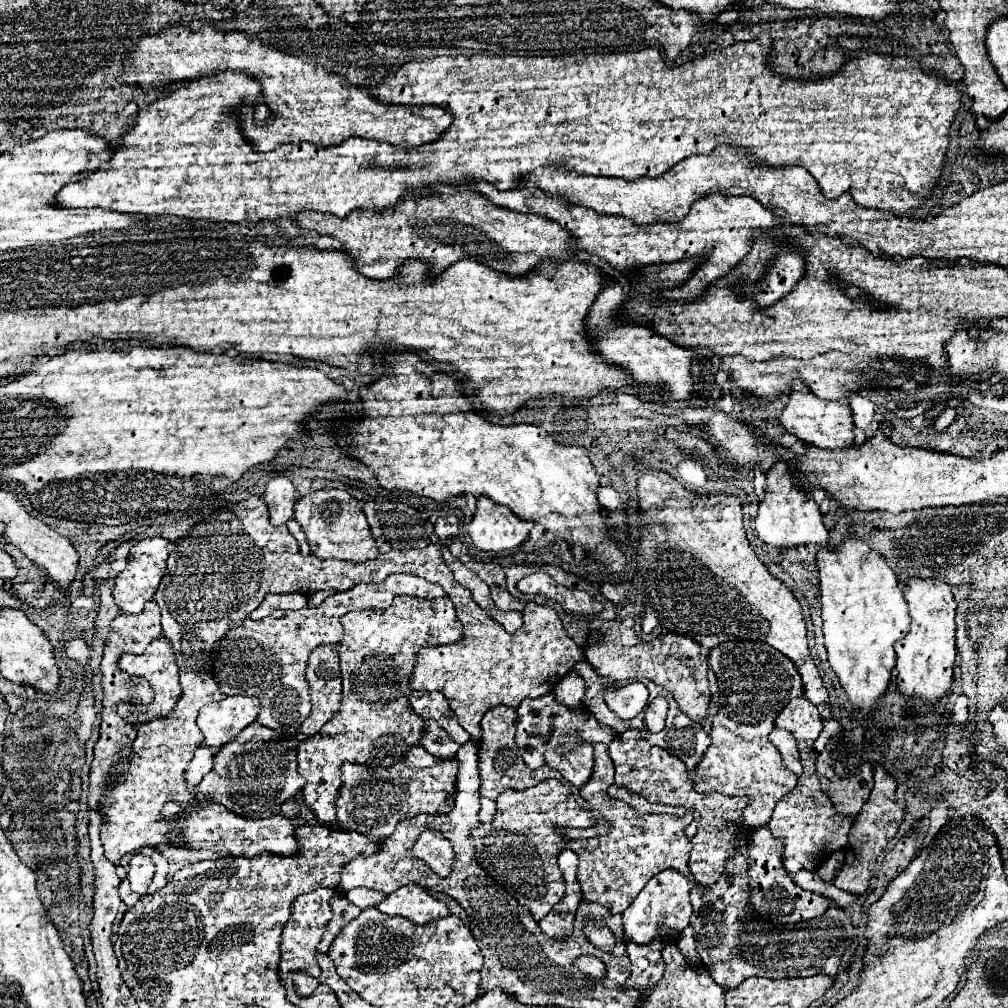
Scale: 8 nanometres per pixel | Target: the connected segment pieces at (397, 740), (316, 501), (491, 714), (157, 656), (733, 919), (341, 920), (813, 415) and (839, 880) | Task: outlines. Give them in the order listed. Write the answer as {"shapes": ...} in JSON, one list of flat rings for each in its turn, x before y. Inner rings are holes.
{"shapes":[[[398,595,390,607,382,609,382,611,354,611,354,613,348,613,340,619,340,623,344,625,344,637,340,641,340,669,342,669,342,699,340,699,340,709,338,713,312,737,306,737,300,747,298,747,298,771,300,775,306,779,306,785,302,789,302,797,304,797,304,805,314,811,316,819,322,823,322,825,328,825,332,829,338,829,336,827,336,795,340,793,340,767,350,761,350,763,360,763,360,765,368,765,368,767,392,767,396,765,404,751,408,751,408,747,416,747,420,745,420,739,422,739,422,731,424,731,424,721,414,713,412,705,410,705,410,699,408,695,412,695,412,689,410,689,410,675,414,671,414,665,416,665,416,655,420,649,424,647,438,647,438,645,448,645,448,643,454,643,462,637,462,625,456,617,456,611,454,611,454,605,448,597,440,597,440,599,418,599,418,597,410,597,410,595]],[[320,489,302,499,298,499,294,509,294,519,306,533,310,551,320,559,344,559,344,561,368,561,378,557,378,543,366,523,362,503,340,489]],[[500,705,500,707,494,707,490,709,484,717,482,717,482,737,478,741,478,763,480,763,480,777,482,777,482,787,480,787,480,793,482,797,488,797,492,801,496,801,496,797,504,791,504,789,526,789,526,787,532,787,540,781,546,781,546,779,555,778,564,784,569,785,570,791,574,796,578,805,583,809,589,809,588,803,584,801,580,795,580,790,568,783,558,771,550,769,548,765,532,771,526,767,526,763,522,761,520,757,520,751,518,747,514,745,514,721,516,721,516,711,512,707,506,707,506,705]],[[160,637,160,639,152,641,144,655,130,655,130,653,122,655,118,659,118,665,120,665,122,671,126,671,130,675,138,675,138,677,148,679,152,689,154,689,152,705,148,709,144,709,144,721,164,717,164,715,168,715,174,709,174,705,176,705,176,701,180,697,180,681,178,681,178,667,176,667,174,651,172,651,172,647,170,647,166,637]],[[736,853,728,859,724,875,718,883,710,887,700,887,694,891,690,925,694,927,696,951,700,953,706,967,712,969,712,979,724,987,732,989,748,977,810,977,824,973,834,977,840,967,842,949,846,949,854,937,852,921,840,907,830,907,822,917,774,927,766,925,748,911,748,877,746,877,746,855],[764,963,784,963,782,967,772,967,772,973,764,973]],[[336,893,334,899,332,899,332,911,334,911,334,917,332,921,328,923,326,931,324,931,324,937,318,945,318,951,320,953,328,953,328,947,332,945,332,939,352,921,356,919,356,915,360,915,360,909,352,903,348,903,348,899,344,897,344,893]],[[796,381,796,389,790,393,790,401,784,407,780,416,780,423,788,433,796,435,800,441,812,443,818,449,834,451,834,449,846,449,848,445,854,443,854,421,852,421,852,411,846,399,840,401,824,401,816,397,804,381]],[[876,767,874,771,874,789,870,793,870,799,866,801,866,805,862,807,856,823,852,825,850,831,850,839,848,845,844,847,844,865,838,871,838,875,834,877,834,885,842,891,848,891,852,895,862,895,868,887,876,857,884,851,884,847,888,845,888,841,896,835,898,825,904,817,904,811,900,807,896,807,896,781,892,781,892,777,888,777,888,773,882,767]]]}

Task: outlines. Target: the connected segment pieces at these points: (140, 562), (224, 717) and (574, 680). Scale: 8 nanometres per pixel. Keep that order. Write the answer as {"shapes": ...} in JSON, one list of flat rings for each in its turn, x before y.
{"shapes":[[[148,537,132,547,128,567,122,573,118,573,116,585,114,585,114,601,124,613,140,613,144,603,154,597,154,593,164,577,168,555,170,555,168,541,162,537]],[[232,695,202,707,198,715,198,727,204,733,204,743,214,749,224,747,224,743,254,723,258,713,260,699,246,695]],[[576,671,564,675,564,679,552,689,554,699,570,709,584,709,584,693,586,693,586,683,582,675,578,675]]]}

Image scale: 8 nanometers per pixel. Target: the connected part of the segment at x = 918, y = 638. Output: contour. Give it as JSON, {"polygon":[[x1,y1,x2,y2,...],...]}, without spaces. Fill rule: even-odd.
{"polygon":[[910,579,904,593,910,607,910,631,900,639,896,649,896,687,904,697,922,699,930,705,936,705,942,697,948,695,952,685,952,669,956,663,956,645,954,645,954,613,956,603,950,593,948,583,938,579]]}

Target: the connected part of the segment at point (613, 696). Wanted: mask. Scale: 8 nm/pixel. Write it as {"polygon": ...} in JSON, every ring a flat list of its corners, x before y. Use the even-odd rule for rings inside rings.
{"polygon":[[636,681,626,687,606,689,604,698,609,708,621,719,636,717,648,702,648,689]]}

